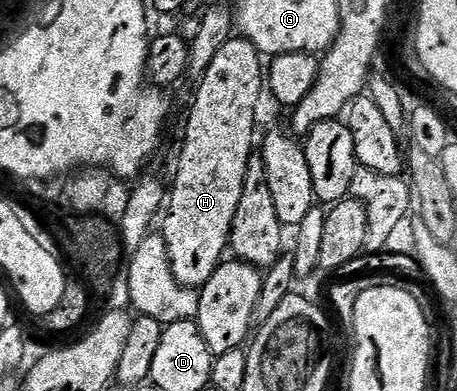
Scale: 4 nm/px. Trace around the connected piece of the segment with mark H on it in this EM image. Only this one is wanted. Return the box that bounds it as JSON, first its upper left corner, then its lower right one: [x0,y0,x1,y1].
[162,38,266,290]

